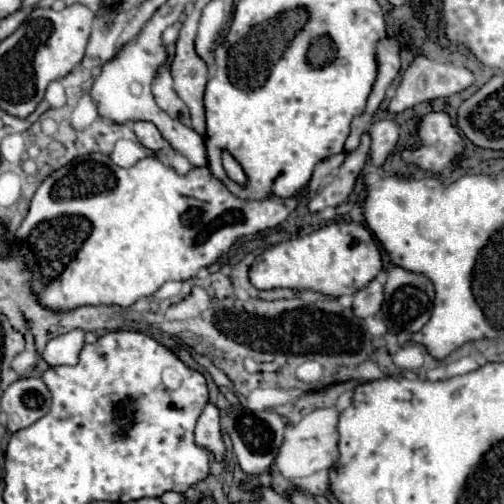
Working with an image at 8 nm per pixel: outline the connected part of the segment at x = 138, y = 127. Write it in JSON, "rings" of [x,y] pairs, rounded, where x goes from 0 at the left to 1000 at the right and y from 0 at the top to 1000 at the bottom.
{"rings":[[[266,242],[262,254],[266,254],[266,266],[270,266],[270,274],[278,278],[278,286],[290,290],[294,298],[313,302],[317,294],[325,294],[325,290],[333,286],[333,282],[321,274],[321,266],[313,262],[313,254],[310,254],[306,246],[298,246],[298,242]]]}

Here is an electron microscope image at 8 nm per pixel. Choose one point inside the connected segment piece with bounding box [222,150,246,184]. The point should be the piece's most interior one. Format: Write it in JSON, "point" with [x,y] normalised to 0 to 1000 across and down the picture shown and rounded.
{"point":[460,333]}

